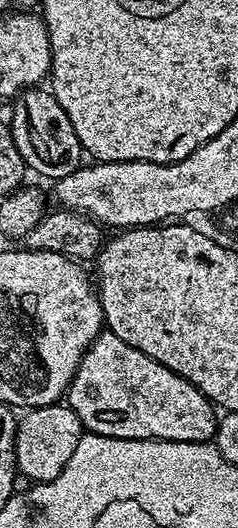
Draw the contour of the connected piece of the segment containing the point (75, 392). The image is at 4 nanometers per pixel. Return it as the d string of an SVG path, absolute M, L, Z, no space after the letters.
M103 329L94 343L84 353L64 394L65 402L80 417L83 428L89 434L116 437L117 439L163 439L185 443L209 443L215 438L219 412L210 398L196 389L187 379L172 373L160 361L132 349L128 341L120 341L116 333Z

